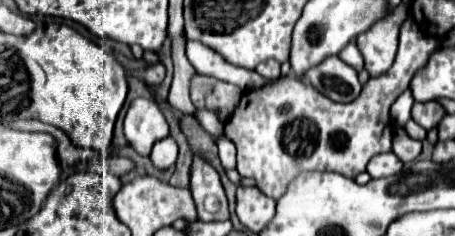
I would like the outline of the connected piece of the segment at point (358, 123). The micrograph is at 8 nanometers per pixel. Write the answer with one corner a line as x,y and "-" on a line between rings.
410,18
404,20
400,28
400,48
392,68
378,78
370,78
358,100
350,104
332,102
294,76
246,92
232,118
226,122
226,136
238,150
240,176
254,178
258,188
274,200
278,200
290,180
302,172
320,170
356,178
366,170
372,156
392,150
390,106
410,86
414,72
426,64
434,50
436,38
426,36

